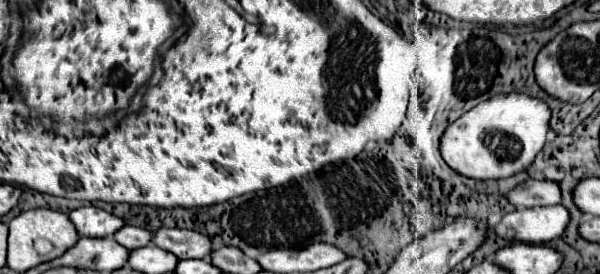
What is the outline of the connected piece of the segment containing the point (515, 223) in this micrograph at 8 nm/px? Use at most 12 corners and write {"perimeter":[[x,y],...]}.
{"perimeter":[[561,204],[519,208],[495,234],[507,242],[561,238],[569,210]]}

